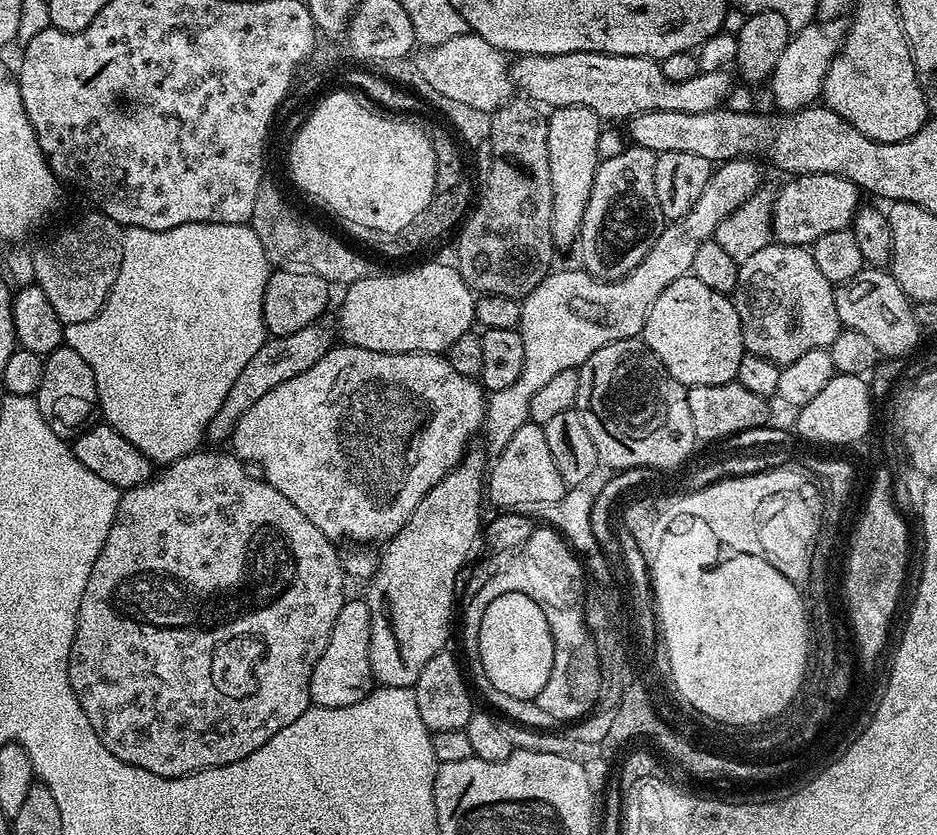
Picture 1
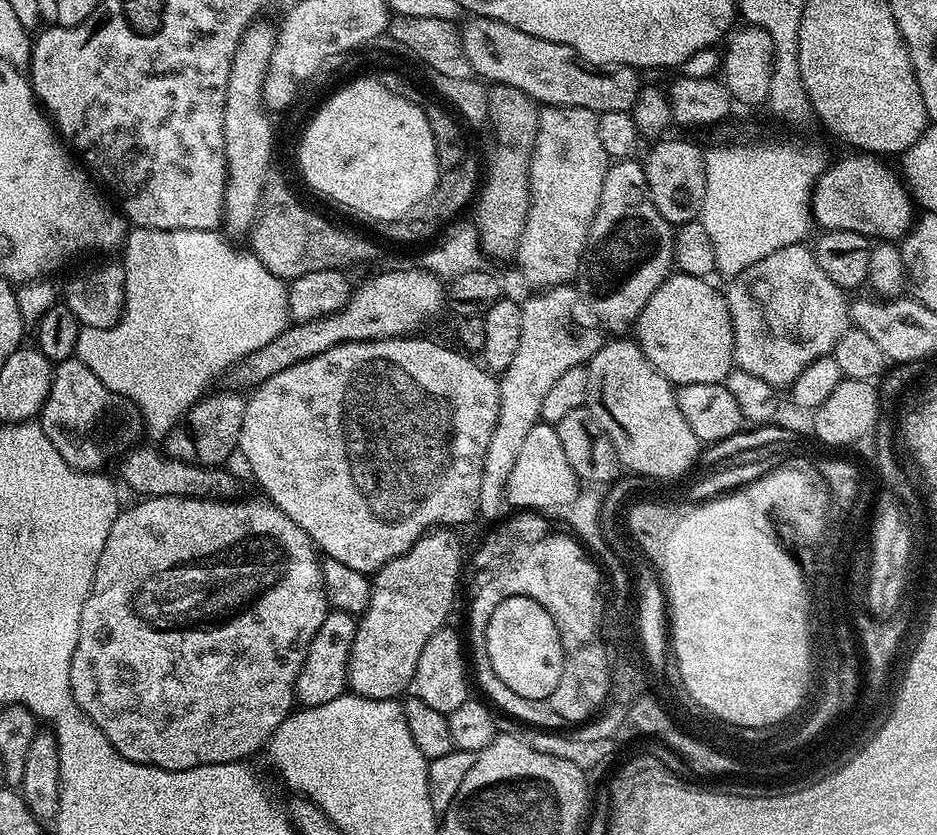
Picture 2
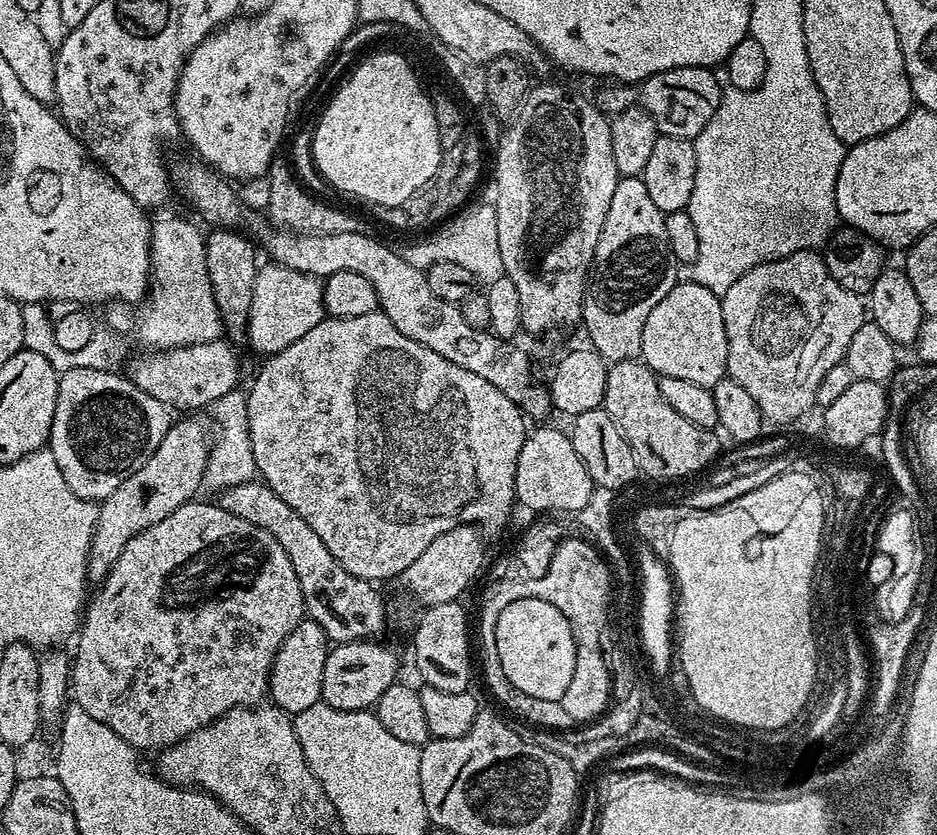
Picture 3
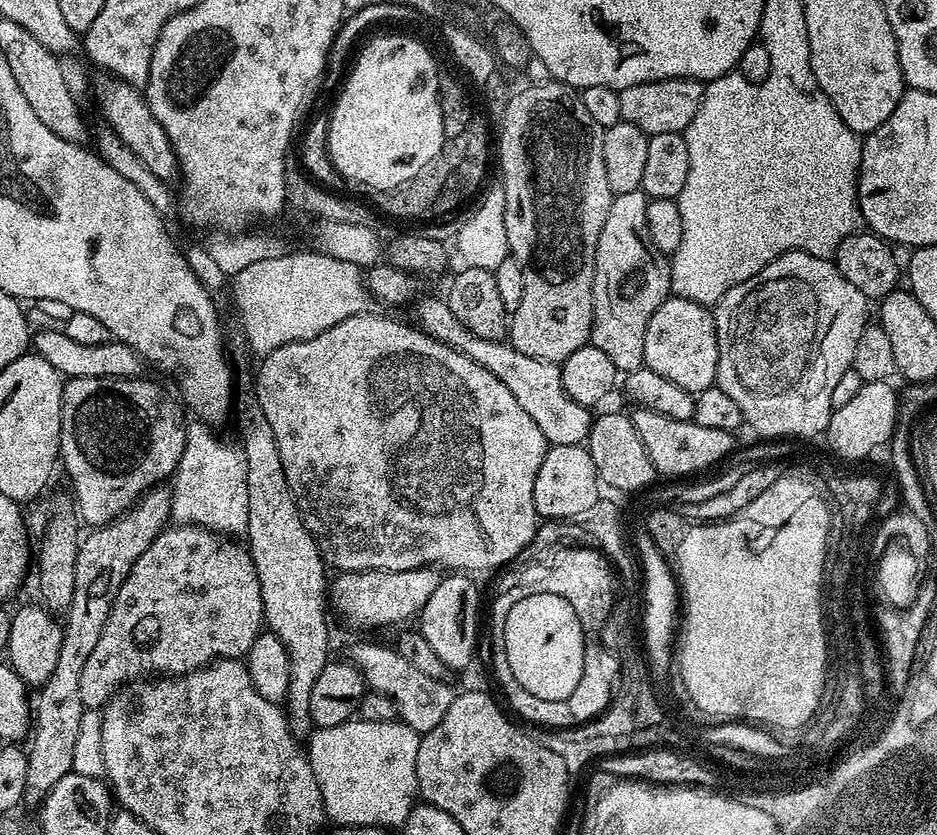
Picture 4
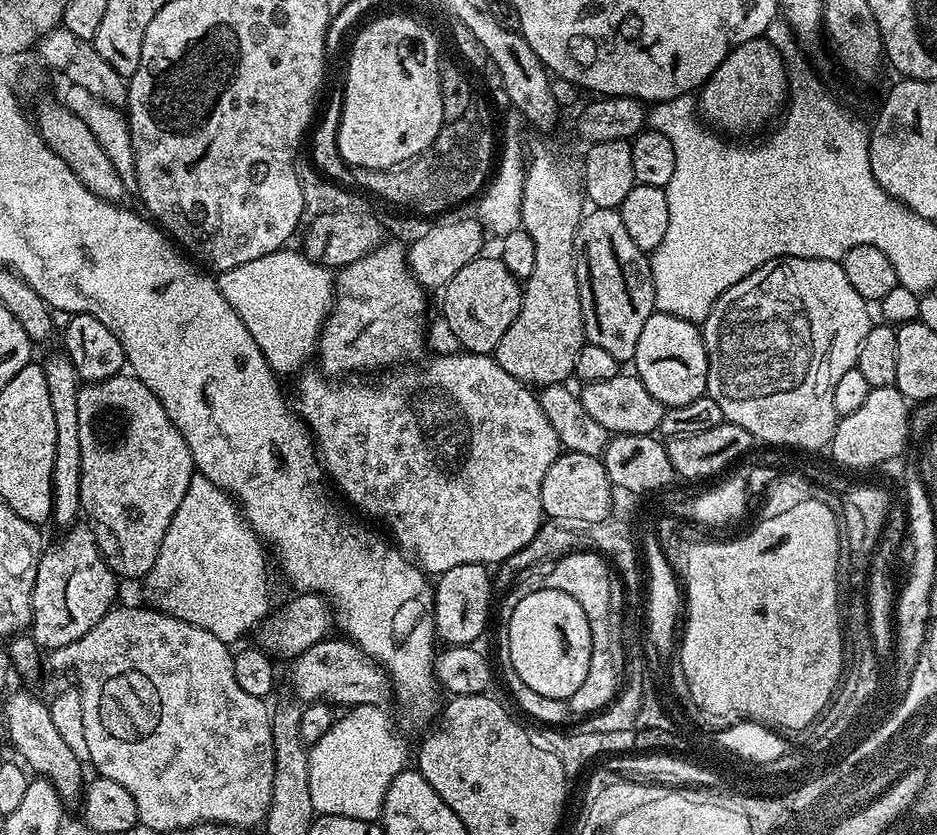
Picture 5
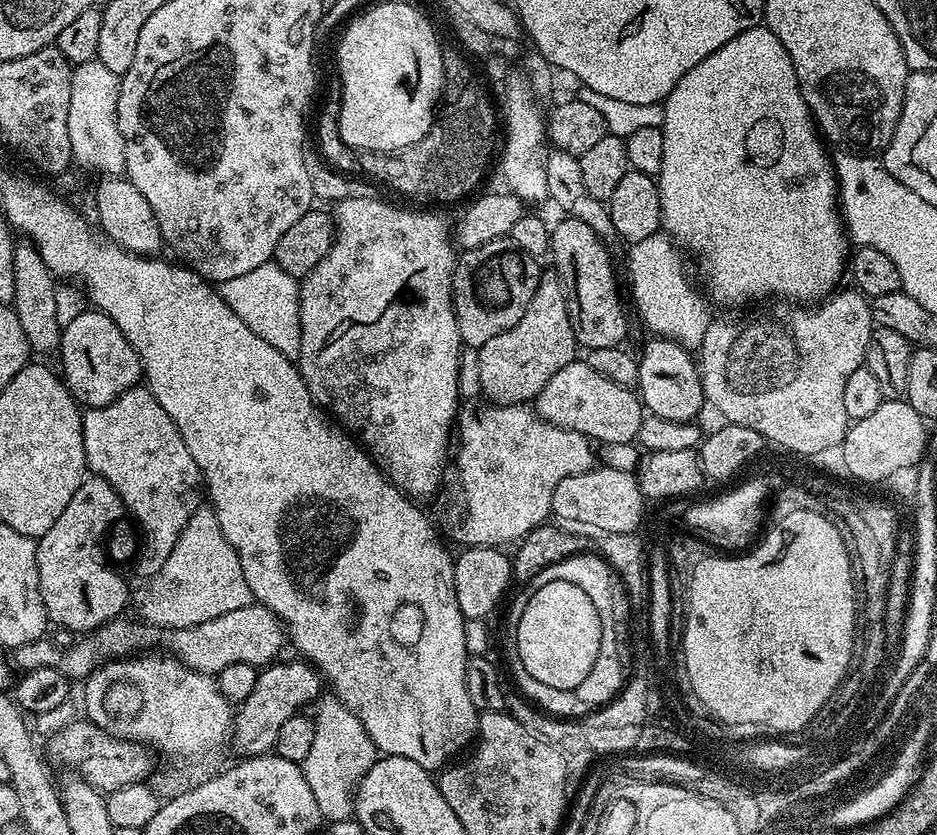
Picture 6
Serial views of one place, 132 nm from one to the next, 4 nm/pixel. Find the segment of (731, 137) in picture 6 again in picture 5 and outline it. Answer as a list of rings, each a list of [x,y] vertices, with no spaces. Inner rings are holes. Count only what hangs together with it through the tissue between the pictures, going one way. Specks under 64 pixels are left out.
[[[767,40],[742,42],[710,74],[703,88],[698,92],[698,112],[713,129],[724,134],[752,132],[763,126],[767,120],[775,121],[781,115],[788,95],[788,70],[780,51]]]

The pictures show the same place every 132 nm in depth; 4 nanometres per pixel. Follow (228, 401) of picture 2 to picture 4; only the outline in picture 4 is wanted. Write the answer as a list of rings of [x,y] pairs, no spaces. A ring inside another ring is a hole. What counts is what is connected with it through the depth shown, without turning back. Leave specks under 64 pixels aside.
[[[157,486],[149,488],[131,508],[123,512],[121,516],[116,516],[109,524],[102,524],[91,529],[92,532],[88,537],[86,535],[79,541],[77,550],[77,562],[74,566],[74,592],[73,601],[70,602],[66,617],[63,619],[64,634],[62,636],[62,650],[58,650],[58,663],[54,665],[54,670],[50,674],[50,678],[45,684],[39,685],[37,694],[34,696],[34,727],[30,732],[30,741],[32,740],[32,748],[27,749],[28,761],[26,762],[26,790],[24,791],[24,804],[30,806],[39,806],[46,798],[46,794],[54,786],[54,782],[58,782],[58,778],[66,778],[66,774],[72,771],[72,759],[74,758],[74,746],[78,742],[78,725],[82,723],[82,718],[86,711],[82,702],[82,694],[78,694],[78,682],[82,679],[82,666],[86,666],[86,658],[90,658],[90,650],[94,650],[94,645],[97,644],[98,638],[102,638],[102,626],[106,626],[106,618],[110,618],[110,610],[114,606],[114,598],[118,598],[118,590],[122,586],[122,582],[126,582],[126,578],[130,574],[130,570],[134,566],[134,562],[138,562],[138,558],[142,554],[146,554],[146,546],[150,546],[150,542],[154,542],[154,538],[158,533],[164,531],[169,523],[171,514],[172,489],[168,486]]]

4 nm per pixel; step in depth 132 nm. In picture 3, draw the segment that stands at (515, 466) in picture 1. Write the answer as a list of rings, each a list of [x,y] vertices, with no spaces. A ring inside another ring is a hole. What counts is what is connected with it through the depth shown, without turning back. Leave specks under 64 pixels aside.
[[[536,428],[525,435],[516,467],[516,500],[536,512],[532,514],[578,514],[590,499],[593,487],[590,470],[578,458],[578,450],[574,450],[571,435],[565,429]]]

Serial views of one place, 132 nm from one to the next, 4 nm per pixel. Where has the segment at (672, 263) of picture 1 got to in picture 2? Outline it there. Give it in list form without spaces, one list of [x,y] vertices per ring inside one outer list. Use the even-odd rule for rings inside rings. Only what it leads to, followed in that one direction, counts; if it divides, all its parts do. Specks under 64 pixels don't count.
[[[559,284],[556,288],[536,290],[531,294],[533,296],[528,301],[520,304],[522,338],[518,341],[518,350],[510,366],[506,366],[506,370],[498,376],[498,422],[494,424],[494,434],[490,434],[490,446],[486,446],[480,487],[479,515],[485,516],[488,522],[495,521],[501,515],[500,507],[505,507],[504,487],[510,478],[510,469],[524,445],[526,434],[541,423],[542,402],[546,393],[553,388],[554,382],[558,382],[558,378],[562,378],[562,374],[566,374],[566,370],[587,365],[606,340],[595,310],[579,287]]]

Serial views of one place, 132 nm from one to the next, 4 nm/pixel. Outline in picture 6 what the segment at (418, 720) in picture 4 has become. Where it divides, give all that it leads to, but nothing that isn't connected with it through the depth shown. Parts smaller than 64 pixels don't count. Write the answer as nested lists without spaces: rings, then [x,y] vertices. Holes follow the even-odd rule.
[[[303,659],[288,660],[285,664],[273,662],[261,667],[256,673],[254,690],[235,709],[232,721],[231,747],[245,757],[263,756],[276,746],[278,730],[282,730],[286,718],[297,715],[303,704],[311,705],[321,695],[322,677],[313,665]]]

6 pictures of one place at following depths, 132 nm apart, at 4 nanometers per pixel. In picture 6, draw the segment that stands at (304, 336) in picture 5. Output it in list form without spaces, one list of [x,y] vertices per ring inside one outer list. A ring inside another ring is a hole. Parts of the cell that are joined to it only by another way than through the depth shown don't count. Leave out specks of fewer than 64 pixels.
[[[269,262],[249,270],[238,278],[230,278],[218,285],[220,296],[262,338],[270,342],[274,350],[286,354],[286,358],[295,361],[300,354],[300,284],[297,277],[286,274],[275,262]]]

